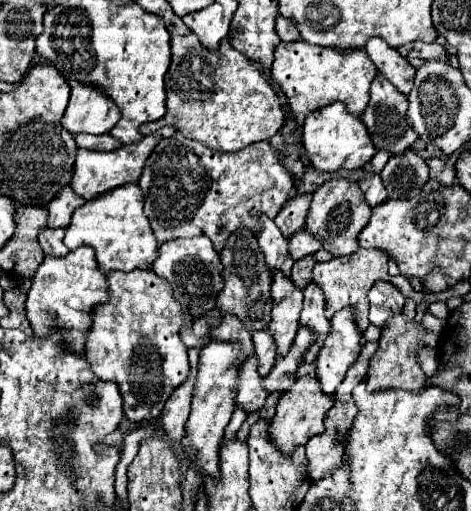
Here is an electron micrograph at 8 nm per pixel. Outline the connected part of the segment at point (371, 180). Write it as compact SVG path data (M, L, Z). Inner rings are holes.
M368 172L362 182L366 182L366 184L364 184L364 198L366 198L368 206L374 208L374 206L380 206L380 204L384 204L384 202L388 200L386 188L382 186L382 180L380 180L378 174Z

